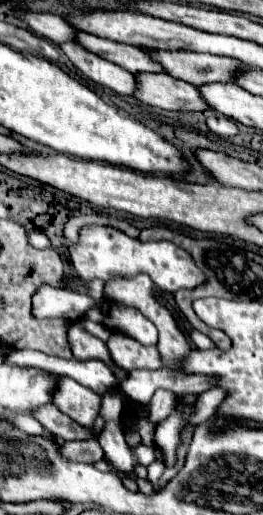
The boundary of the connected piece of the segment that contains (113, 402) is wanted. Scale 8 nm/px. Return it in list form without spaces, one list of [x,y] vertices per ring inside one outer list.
[[[118,390],[106,392],[102,396],[102,408],[100,416],[104,420],[102,432],[100,432],[100,446],[104,450],[104,458],[98,462],[92,462],[94,468],[101,472],[134,472],[134,462],[140,462],[148,466],[156,460],[154,448],[150,446],[138,446],[134,452],[124,442],[124,410],[126,410],[126,396]]]

